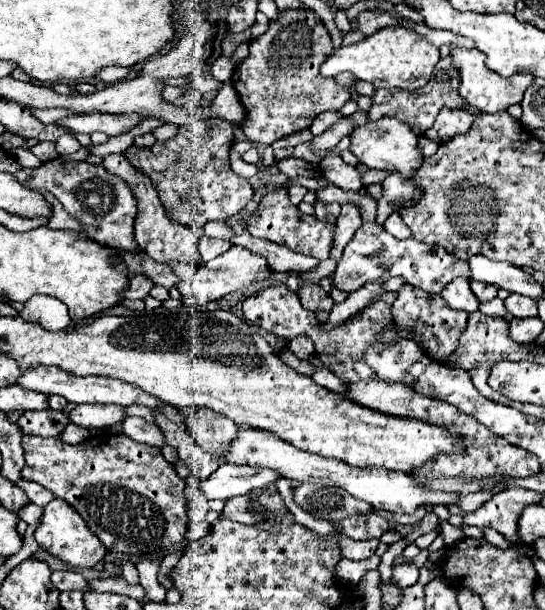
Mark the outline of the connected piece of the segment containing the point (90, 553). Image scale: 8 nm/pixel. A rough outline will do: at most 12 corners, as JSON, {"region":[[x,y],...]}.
{"region":[[62,499],[44,507],[34,537],[72,567],[108,551]]}

